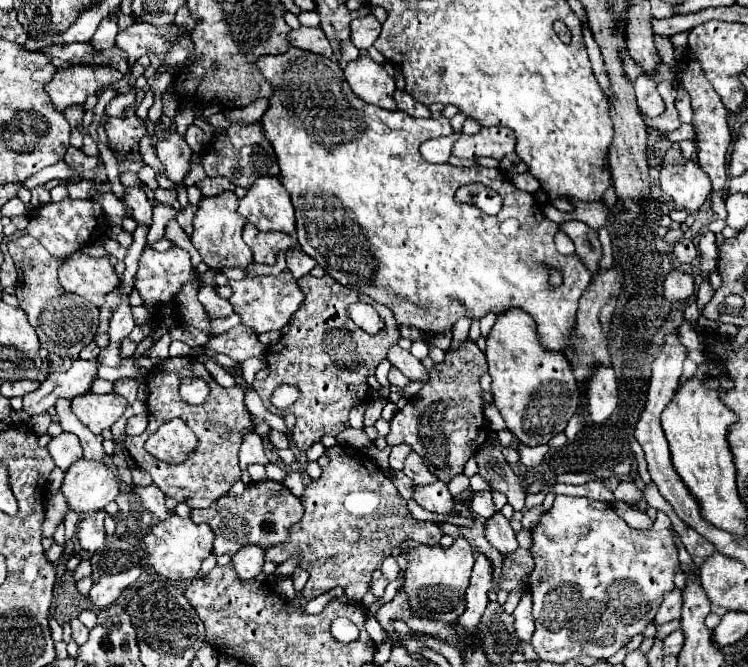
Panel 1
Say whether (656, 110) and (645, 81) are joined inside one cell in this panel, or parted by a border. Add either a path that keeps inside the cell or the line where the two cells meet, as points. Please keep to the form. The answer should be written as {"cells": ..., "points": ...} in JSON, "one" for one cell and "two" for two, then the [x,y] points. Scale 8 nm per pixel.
{"cells":"one","points":[[644,103]]}

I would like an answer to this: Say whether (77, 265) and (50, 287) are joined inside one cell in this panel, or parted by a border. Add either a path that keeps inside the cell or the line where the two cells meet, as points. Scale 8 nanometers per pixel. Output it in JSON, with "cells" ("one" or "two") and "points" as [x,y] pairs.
{"cells":"two","points":[[69,259],[63,263],[62,267],[59,267],[58,278],[62,288],[66,292],[71,292],[85,298],[99,309]]}

